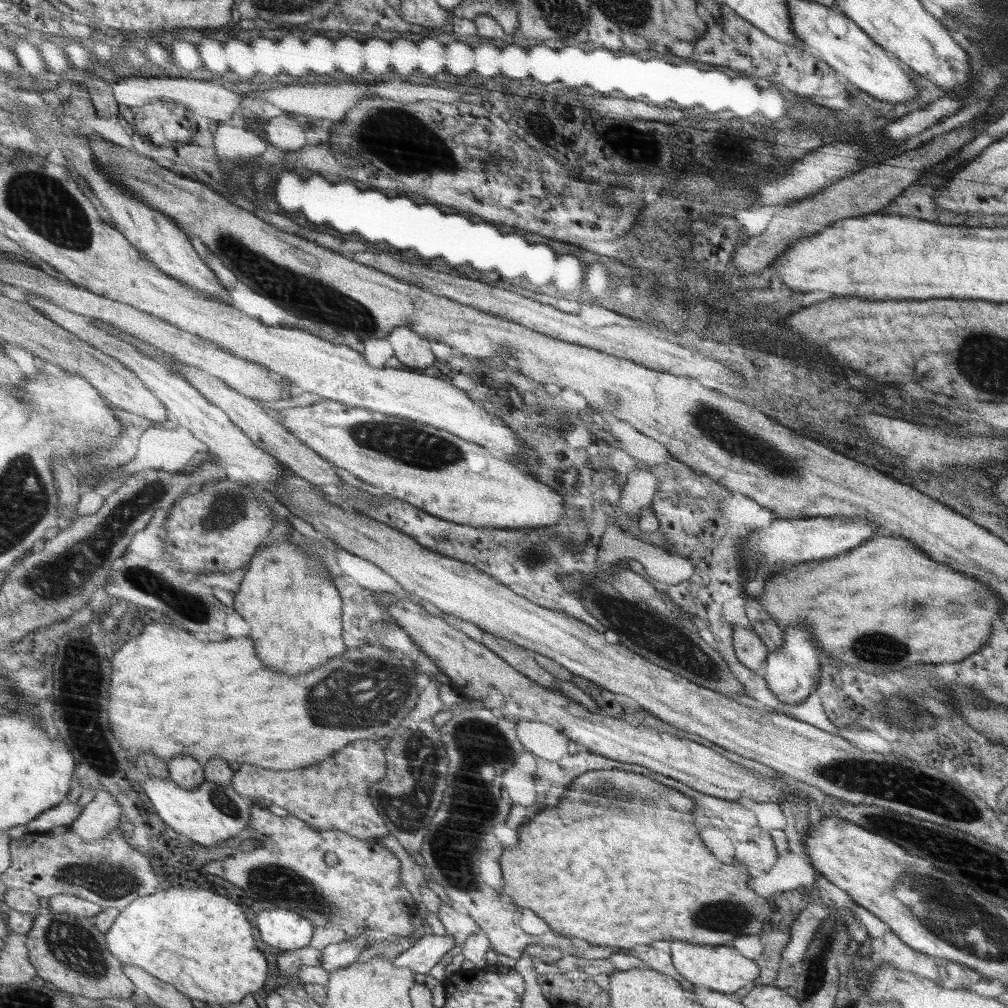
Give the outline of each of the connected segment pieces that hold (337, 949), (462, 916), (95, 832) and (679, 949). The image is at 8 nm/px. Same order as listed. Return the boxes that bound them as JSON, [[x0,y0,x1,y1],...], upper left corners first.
[[320,934,367,972],[437,901,478,952],[69,787,124,841],[670,940,758,993]]

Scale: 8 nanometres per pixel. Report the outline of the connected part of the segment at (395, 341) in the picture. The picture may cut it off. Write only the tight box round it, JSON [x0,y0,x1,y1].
[387,327,436,370]

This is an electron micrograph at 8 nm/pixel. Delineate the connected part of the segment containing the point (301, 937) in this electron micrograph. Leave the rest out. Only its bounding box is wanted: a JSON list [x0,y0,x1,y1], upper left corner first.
[256,907,315,952]

